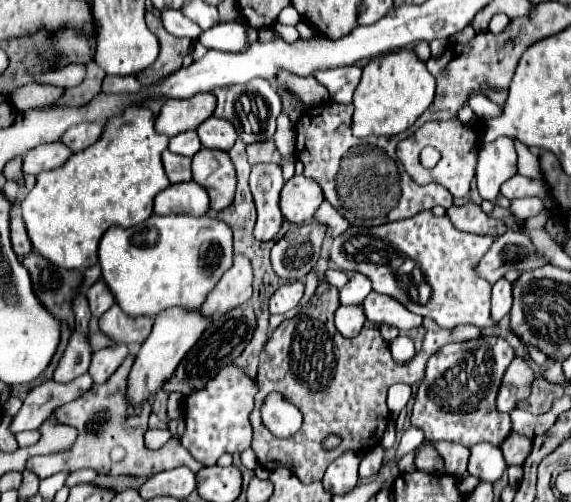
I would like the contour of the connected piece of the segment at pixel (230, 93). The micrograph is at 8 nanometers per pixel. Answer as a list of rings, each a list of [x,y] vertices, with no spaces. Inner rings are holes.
[[[257,78],[257,80],[251,80],[249,84],[215,88],[213,94],[217,96],[217,108],[215,108],[213,116],[229,120],[245,144],[255,144],[255,142],[273,138],[275,120],[281,112],[281,100],[279,100],[279,94],[273,90],[273,86],[269,86],[267,80]]]

